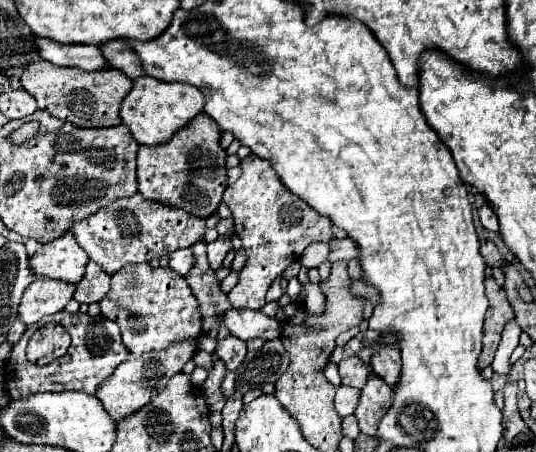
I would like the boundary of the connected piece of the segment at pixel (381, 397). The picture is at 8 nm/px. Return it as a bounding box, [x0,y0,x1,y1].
[356,374,392,436]

